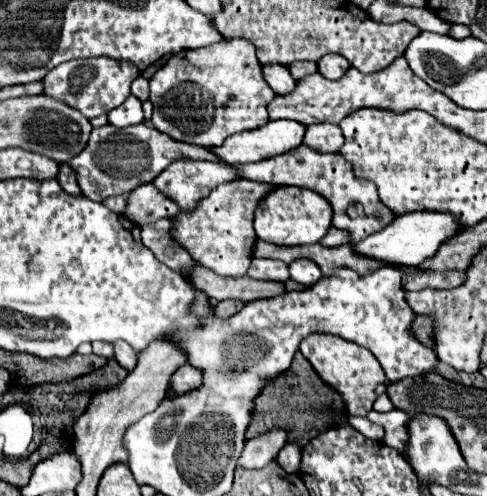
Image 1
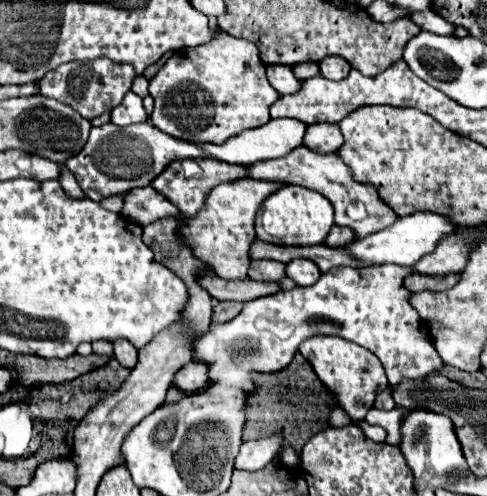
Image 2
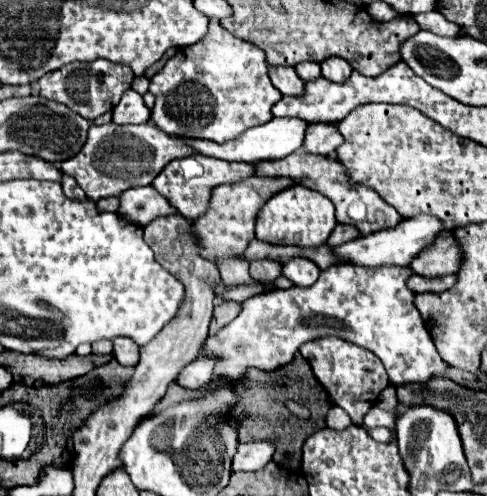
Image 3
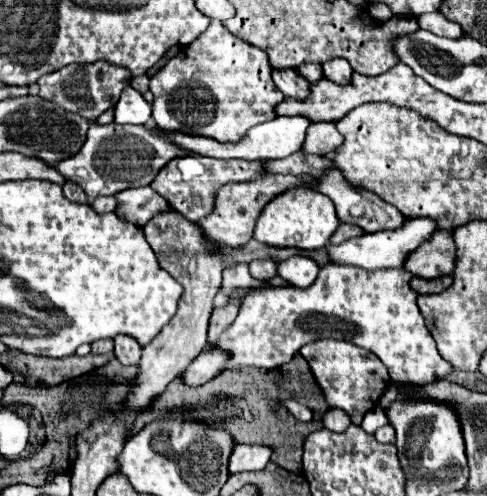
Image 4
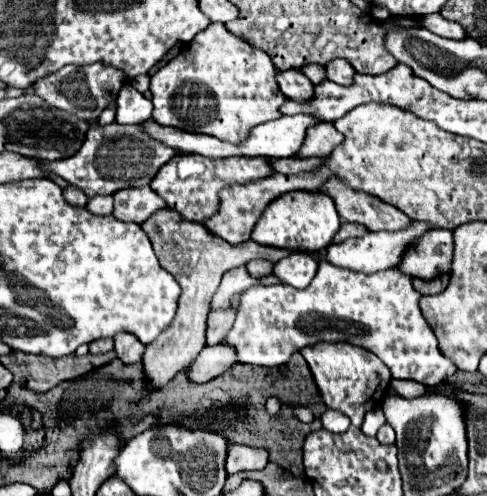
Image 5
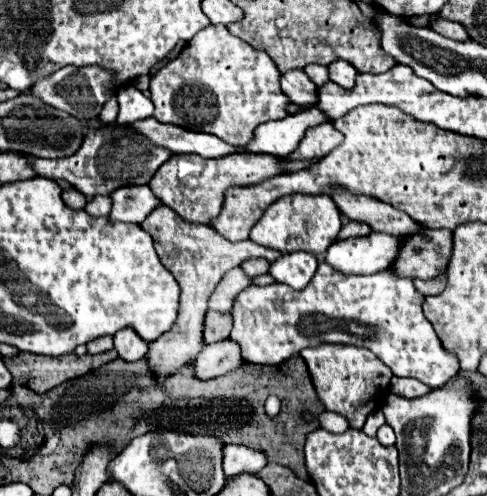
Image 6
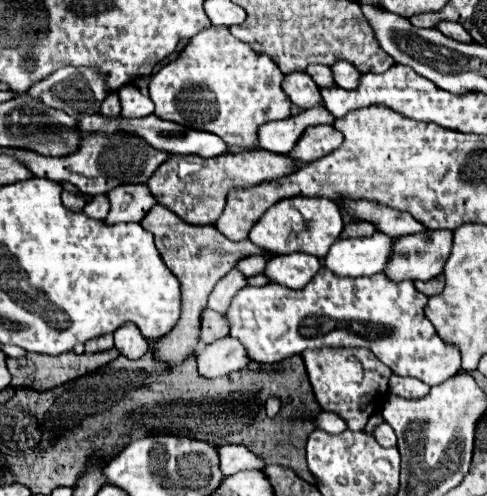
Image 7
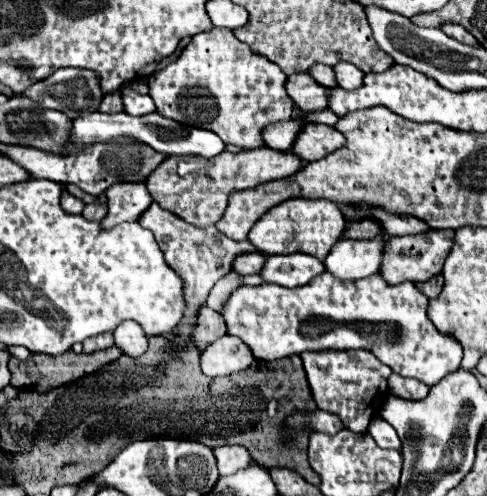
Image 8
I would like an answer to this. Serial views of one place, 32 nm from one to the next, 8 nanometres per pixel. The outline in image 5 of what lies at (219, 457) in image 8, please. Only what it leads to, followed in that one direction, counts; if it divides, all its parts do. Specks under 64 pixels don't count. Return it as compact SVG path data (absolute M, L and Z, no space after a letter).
M230 444L228 456L226 456L226 474L238 474L238 472L252 472L260 470L268 464L268 452L262 448L250 448L240 444Z

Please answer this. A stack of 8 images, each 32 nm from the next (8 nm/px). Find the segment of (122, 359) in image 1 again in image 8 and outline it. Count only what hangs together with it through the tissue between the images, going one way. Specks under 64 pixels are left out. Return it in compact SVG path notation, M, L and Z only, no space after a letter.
M124 320L116 330L114 330L114 344L124 350L128 356L140 356L148 348L148 338L144 336L144 330L140 324L134 320Z

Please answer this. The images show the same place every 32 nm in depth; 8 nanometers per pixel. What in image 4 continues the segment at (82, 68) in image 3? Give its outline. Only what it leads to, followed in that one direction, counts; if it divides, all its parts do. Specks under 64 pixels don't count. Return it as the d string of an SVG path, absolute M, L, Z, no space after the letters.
M100 60L94 64L70 64L52 74L44 74L38 80L38 94L56 106L86 118L88 122L94 122L104 110L116 104L122 88L128 84L130 84L130 72L126 68L118 68L114 64Z

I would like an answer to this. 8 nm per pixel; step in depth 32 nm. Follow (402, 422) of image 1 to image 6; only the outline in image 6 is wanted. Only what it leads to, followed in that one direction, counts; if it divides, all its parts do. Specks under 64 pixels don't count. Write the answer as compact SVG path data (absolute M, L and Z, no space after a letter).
M382 411L374 412L374 414L372 414L372 416L366 420L366 424L364 424L364 428L362 428L362 430L364 430L366 434L374 436L374 434L376 434L376 430L378 430L378 428L380 428L384 422L386 422L386 420L384 420Z

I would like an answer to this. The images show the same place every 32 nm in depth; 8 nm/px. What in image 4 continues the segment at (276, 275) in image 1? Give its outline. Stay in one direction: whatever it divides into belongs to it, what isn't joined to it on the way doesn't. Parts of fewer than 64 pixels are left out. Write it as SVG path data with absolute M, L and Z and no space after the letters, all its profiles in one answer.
M252 260L248 266L250 266L250 274L258 280L268 280L276 276L276 262L272 260Z

